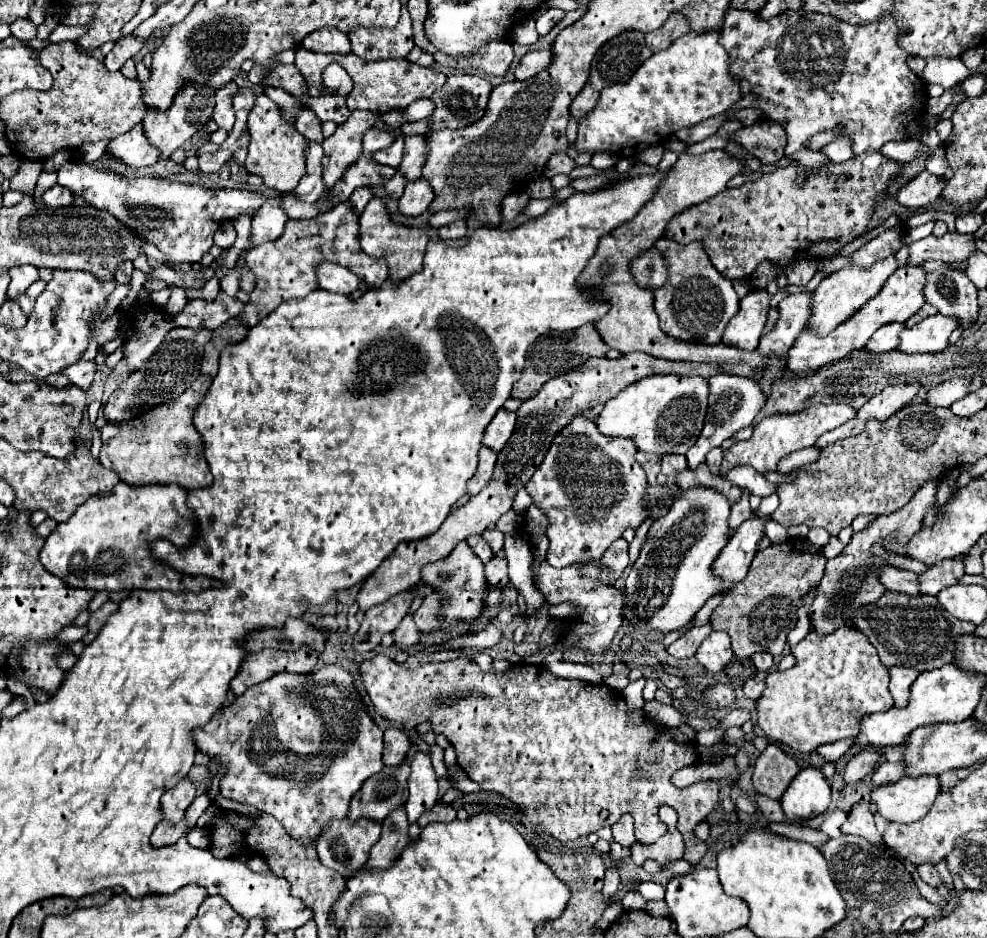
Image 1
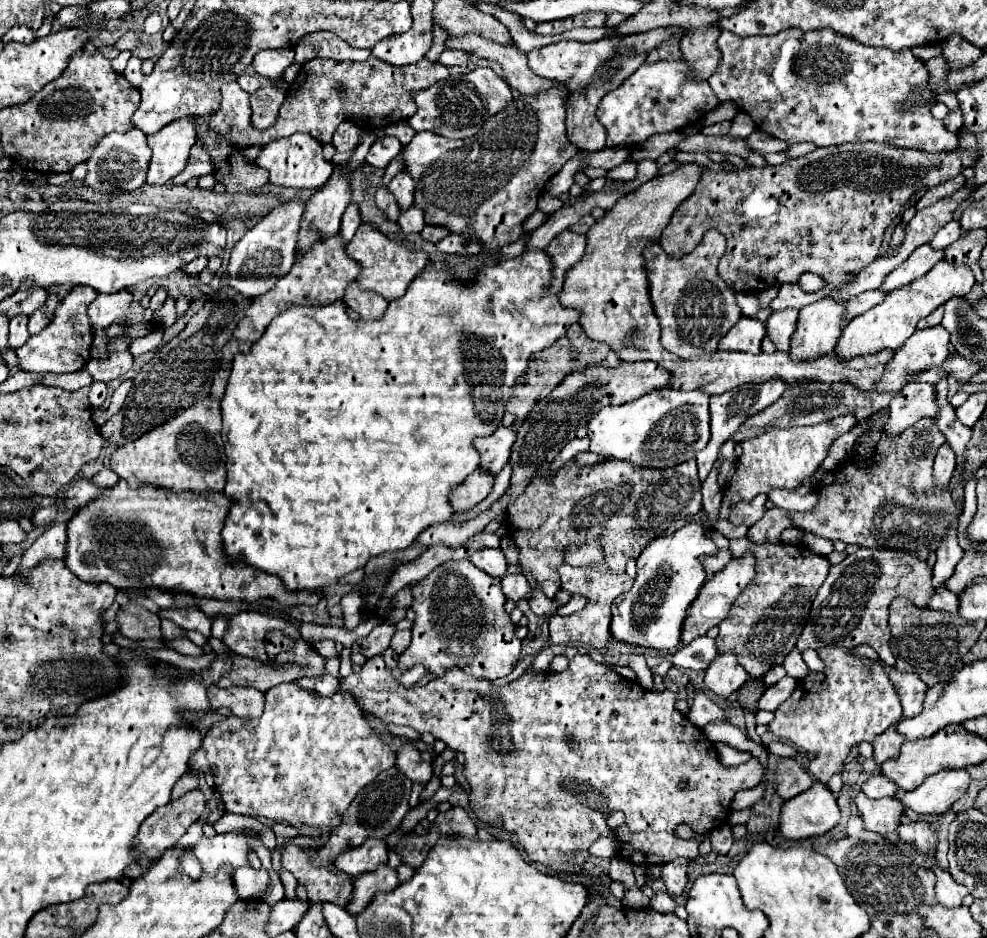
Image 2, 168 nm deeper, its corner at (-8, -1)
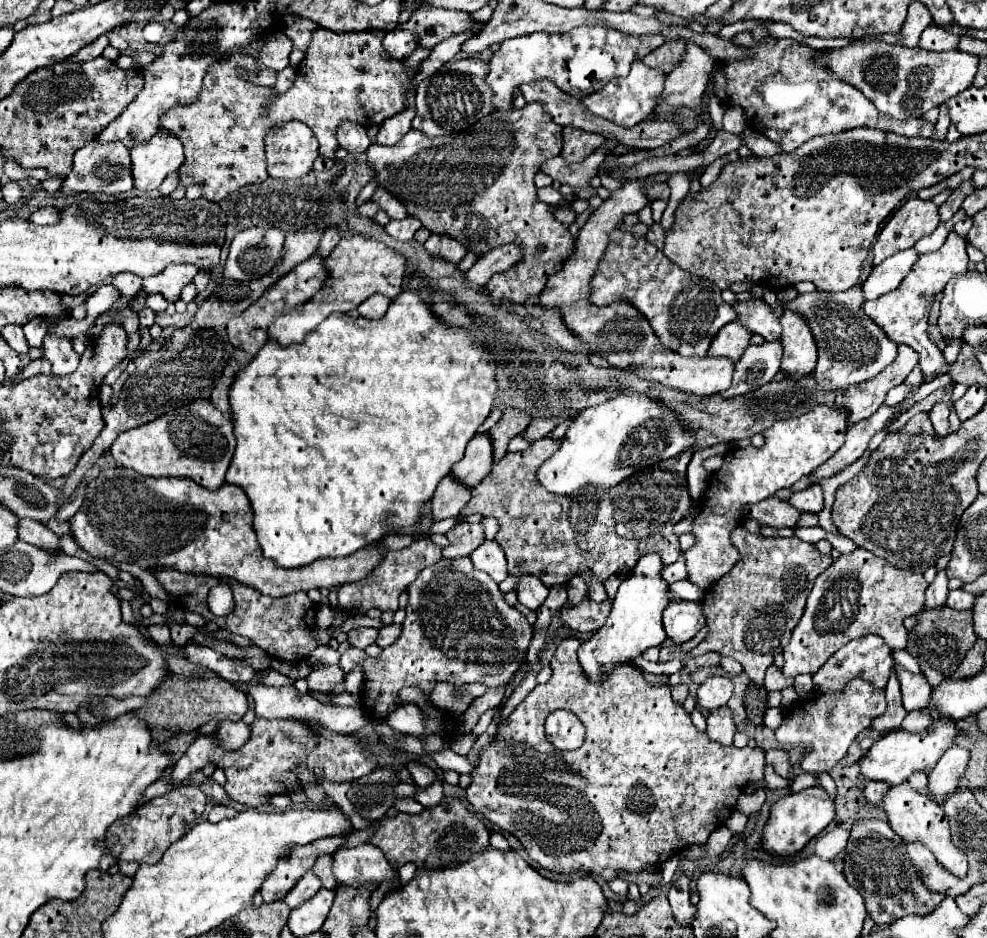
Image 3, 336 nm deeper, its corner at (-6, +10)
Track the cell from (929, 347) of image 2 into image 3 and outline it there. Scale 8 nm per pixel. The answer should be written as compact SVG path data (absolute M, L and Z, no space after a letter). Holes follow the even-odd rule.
M898 345L898 357L876 377L862 381L858 385L850 385L844 389L836 391L836 403L844 405L848 409L848 425L854 425L866 417L870 417L884 401L886 393L900 385L908 373L918 365L920 355L906 347Z

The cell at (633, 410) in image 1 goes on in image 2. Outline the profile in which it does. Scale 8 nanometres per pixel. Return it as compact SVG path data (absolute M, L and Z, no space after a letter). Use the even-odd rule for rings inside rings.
M652 390L640 396L634 402L608 406L602 408L590 422L588 422L588 438L590 438L590 452L604 456L606 460L624 460L636 468L672 468L696 456L710 440L710 412L708 412L710 396L700 390Z

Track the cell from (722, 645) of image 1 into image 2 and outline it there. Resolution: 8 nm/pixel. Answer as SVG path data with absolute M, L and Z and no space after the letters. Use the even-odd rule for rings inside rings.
M726 652L726 654L718 654L714 662L706 668L704 684L718 698L728 698L746 682L746 678L748 674L736 662L736 656L732 652Z

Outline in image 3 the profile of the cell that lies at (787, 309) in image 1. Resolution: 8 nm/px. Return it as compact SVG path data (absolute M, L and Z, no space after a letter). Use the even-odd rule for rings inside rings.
M742 301L736 303L734 309L738 313L738 321L742 321L752 333L762 335L766 341L780 339L780 317L766 301Z

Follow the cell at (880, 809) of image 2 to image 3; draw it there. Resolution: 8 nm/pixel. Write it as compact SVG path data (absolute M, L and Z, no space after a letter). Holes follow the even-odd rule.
M900 783L900 785L888 789L888 793L884 795L884 799L880 803L880 809L884 809L892 831L902 837L904 841L922 843L924 847L928 847L934 853L936 861L946 871L950 871L956 877L966 877L966 871L968 871L966 855L962 851L958 851L958 847L952 845L946 815L942 813L942 807L930 795L920 795L920 793L912 791L908 783Z

